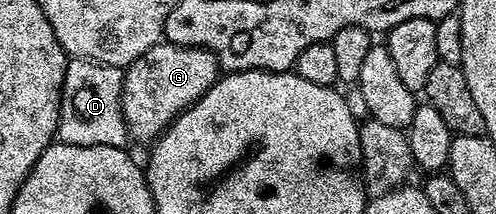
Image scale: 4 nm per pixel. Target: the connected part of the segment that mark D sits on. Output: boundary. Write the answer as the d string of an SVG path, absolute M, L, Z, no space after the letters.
M70 58L66 64L66 79L62 82L62 108L57 137L68 146L121 146L128 142L126 122L122 119L122 75L116 66L91 62L89 58Z

